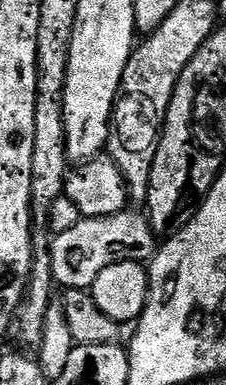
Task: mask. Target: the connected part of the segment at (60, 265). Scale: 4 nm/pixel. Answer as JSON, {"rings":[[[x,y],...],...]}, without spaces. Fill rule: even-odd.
{"rings":[[[126,210],[114,216],[83,218],[71,230],[63,230],[63,234],[52,237],[51,266],[53,278],[62,289],[84,288],[89,290],[95,278],[107,270],[107,266],[115,266],[115,262],[152,261],[158,247],[158,237],[153,235],[149,217],[144,211]]]}

